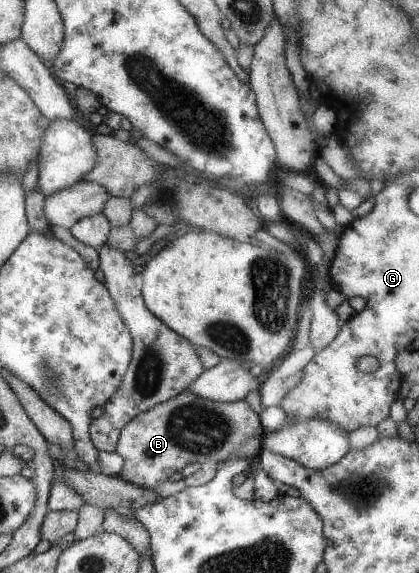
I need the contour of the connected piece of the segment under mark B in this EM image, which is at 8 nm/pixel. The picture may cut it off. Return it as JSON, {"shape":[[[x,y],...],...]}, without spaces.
{"shape":[[[183,391],[138,414],[121,429],[116,451],[125,458],[125,464],[119,477],[140,487],[153,488],[157,482],[181,472],[187,464],[219,465],[227,461],[229,454],[233,454],[249,436],[262,436],[263,433],[259,415],[245,399],[223,403]]]}

